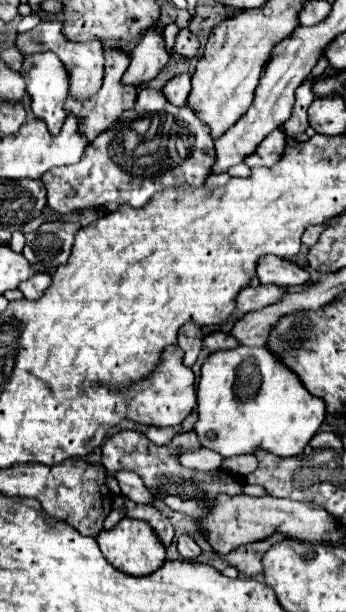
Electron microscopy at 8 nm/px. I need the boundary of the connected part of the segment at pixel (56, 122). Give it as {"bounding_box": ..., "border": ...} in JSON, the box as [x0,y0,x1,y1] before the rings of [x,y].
{"bounding_box":[21,52,67,136],"border":[[[43,52],[39,56],[27,56],[21,68],[21,76],[27,84],[27,92],[31,96],[31,110],[35,114],[35,118],[43,120],[49,128],[49,132],[55,136],[59,134],[63,122],[65,122],[65,112],[63,112],[63,104],[67,98],[67,70],[63,68],[61,60],[53,54],[53,52]]]}

